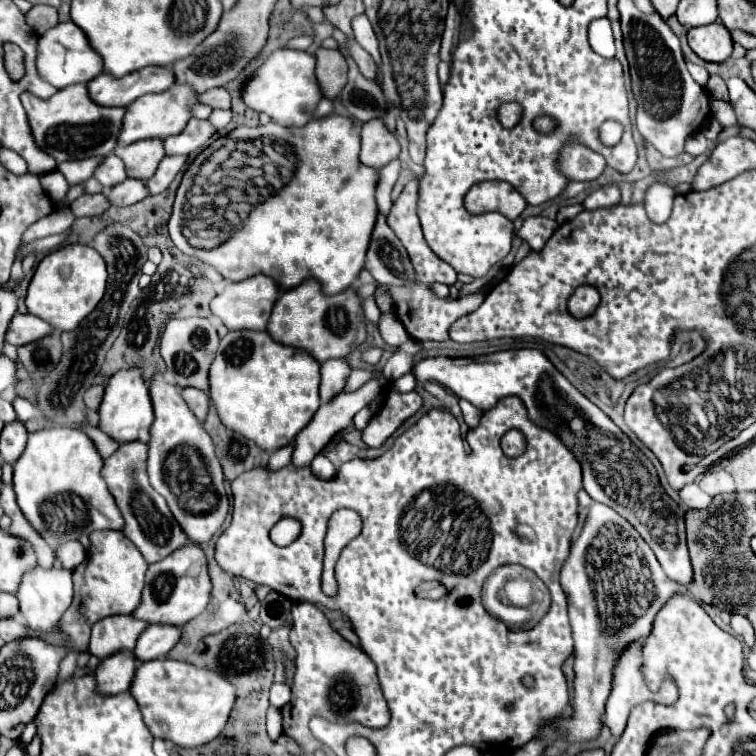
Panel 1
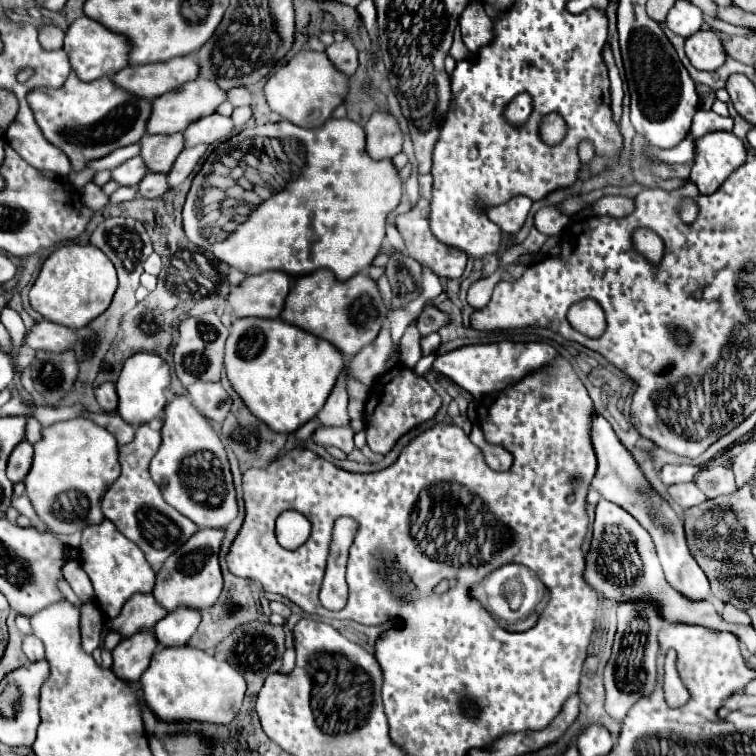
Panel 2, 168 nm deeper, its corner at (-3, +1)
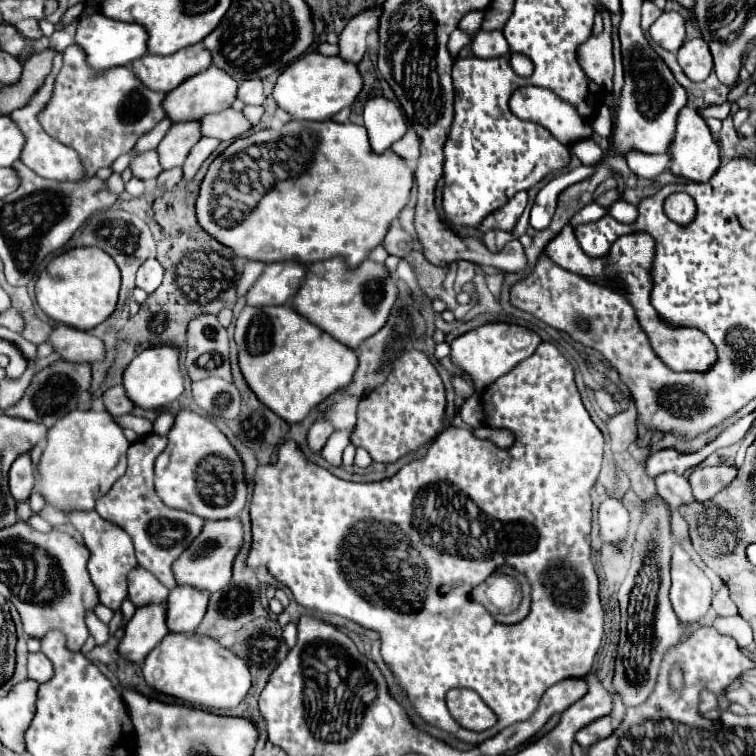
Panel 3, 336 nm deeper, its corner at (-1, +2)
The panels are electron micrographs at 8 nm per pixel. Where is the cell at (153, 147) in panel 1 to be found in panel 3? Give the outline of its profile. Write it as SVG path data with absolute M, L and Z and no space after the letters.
M197 120L173 124L167 136L157 146L159 162L163 164L163 168L169 170L169 168L181 166L187 154L191 152L191 148L199 142L199 138L201 138L201 126Z

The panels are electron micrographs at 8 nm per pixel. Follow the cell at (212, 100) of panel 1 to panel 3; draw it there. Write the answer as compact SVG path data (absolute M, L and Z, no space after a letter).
M261 80L241 82L237 98L243 100L245 104L257 104L257 106L261 106L263 104L263 82Z

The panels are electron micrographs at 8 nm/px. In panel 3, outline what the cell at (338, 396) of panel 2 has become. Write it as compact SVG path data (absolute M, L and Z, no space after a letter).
M323 418L321 422L315 422L307 434L307 446L317 454L325 446L327 438L333 434L333 426Z

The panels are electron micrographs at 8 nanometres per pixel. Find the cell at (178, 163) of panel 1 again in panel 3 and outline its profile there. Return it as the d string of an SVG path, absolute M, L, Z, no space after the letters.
M201 138L193 150L189 152L185 164L183 164L183 172L185 172L185 180L191 180L197 170L201 168L201 164L213 154L213 150L219 146L219 140L217 138Z

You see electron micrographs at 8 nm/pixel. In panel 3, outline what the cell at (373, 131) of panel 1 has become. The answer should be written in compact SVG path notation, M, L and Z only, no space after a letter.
M377 96L365 104L365 128L371 148L375 152L385 152L407 132L407 118L395 102Z

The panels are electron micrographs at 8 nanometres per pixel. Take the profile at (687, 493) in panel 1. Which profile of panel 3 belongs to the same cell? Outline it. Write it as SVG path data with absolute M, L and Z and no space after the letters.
M663 472L663 474L655 476L655 486L657 486L657 494L663 500L667 500L667 504L671 508L677 508L681 504L695 500L691 496L691 486L689 486L687 478L679 476L675 472Z

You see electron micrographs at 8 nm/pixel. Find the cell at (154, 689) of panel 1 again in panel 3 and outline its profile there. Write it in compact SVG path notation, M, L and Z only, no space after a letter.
M169 632L159 646L155 646L145 662L143 676L155 690L175 696L193 706L205 706L211 710L231 710L239 706L251 688L251 674L245 660L223 648L215 638L203 634Z

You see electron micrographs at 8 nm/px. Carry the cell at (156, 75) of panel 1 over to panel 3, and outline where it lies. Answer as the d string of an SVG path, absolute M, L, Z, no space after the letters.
M193 44L191 48L183 48L183 52L175 52L175 56L151 56L131 64L133 72L153 90L171 92L187 78L203 72L211 66L211 52L203 44Z

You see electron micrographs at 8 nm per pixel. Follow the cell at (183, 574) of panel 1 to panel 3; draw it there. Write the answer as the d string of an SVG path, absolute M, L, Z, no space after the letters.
M239 518L207 522L197 540L193 540L187 552L183 552L183 556L173 564L177 584L191 584L195 588L217 592L219 588L231 582L233 560L239 554L241 546L243 546L243 524Z

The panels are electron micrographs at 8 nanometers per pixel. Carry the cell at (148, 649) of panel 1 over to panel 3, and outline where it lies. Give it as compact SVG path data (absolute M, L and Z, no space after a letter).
M177 586L167 598L167 626L171 632L195 632L205 616L209 592L193 586Z

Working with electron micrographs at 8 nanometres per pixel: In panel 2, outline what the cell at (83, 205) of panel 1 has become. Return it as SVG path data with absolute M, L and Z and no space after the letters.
M119 187L119 189L111 195L109 203L111 203L111 205L117 205L117 203L129 201L129 199L133 199L133 197L137 197L137 189L135 189L135 187Z

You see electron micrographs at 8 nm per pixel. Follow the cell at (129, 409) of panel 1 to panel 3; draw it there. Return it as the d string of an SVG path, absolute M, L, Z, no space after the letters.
M163 344L163 346L147 348L131 360L131 364L123 374L123 386L127 388L127 394L139 408L157 410L171 404L183 394L183 374L179 366L179 352L181 352L179 346Z

